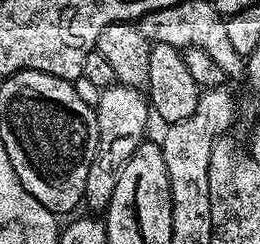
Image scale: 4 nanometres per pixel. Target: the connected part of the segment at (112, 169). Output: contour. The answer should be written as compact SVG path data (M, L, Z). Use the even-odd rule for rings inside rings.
M115 82L113 87L107 87L96 102L96 125L98 126L98 144L96 145L96 157L92 161L92 169L88 169L88 185L86 186L85 206L90 206L94 213L105 212L106 206L112 201L112 189L116 189L116 181L120 173L124 173L124 165L136 153L138 146L147 138L146 126L152 120L152 108L149 98L137 87L125 87L123 83Z

